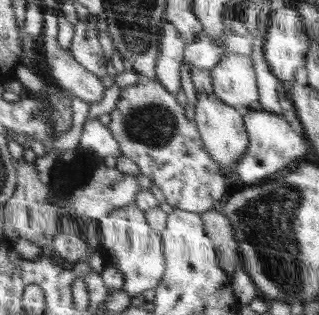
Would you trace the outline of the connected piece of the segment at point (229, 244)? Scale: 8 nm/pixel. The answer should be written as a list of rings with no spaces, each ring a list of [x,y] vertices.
[[[215,209],[199,215],[202,218],[206,235],[210,238],[214,250],[218,254],[219,266],[231,278],[238,266],[240,253],[229,219]]]

